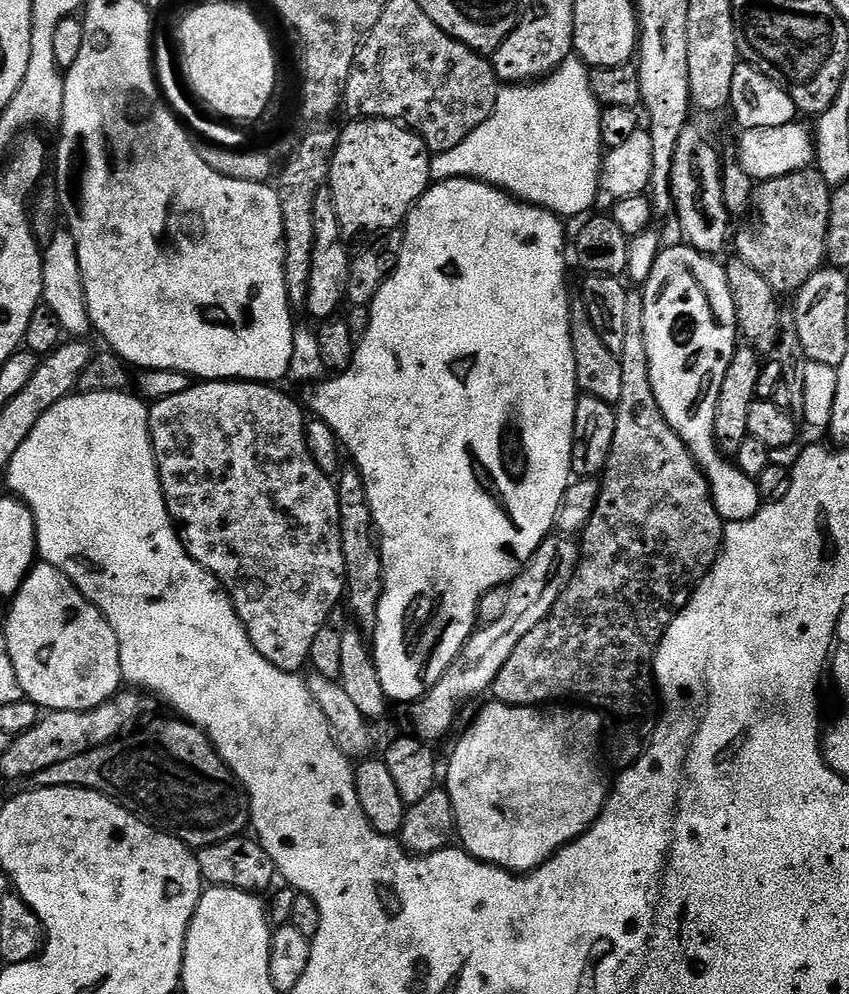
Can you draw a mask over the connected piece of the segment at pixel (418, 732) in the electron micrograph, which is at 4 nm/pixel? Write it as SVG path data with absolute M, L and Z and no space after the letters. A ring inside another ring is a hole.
M552 534L540 543L538 550L512 581L510 602L507 603L502 618L498 618L498 622L477 627L472 637L464 643L463 650L456 655L454 662L446 670L446 674L442 674L439 682L421 700L411 705L411 731L419 739L425 742L437 742L436 740L442 739L447 734L456 711L467 700L472 700L483 692L485 695L491 689L494 678L498 678L498 670L502 670L506 658L514 654L514 646L518 646L518 642L522 642L522 638L526 638L526 634L530 634L530 630L534 630L534 626L538 626L538 622L542 622L542 618L550 614L554 602L558 602L578 561L580 549L575 539L563 534Z

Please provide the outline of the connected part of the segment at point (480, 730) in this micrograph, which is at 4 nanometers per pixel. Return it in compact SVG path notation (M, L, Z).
M488 702L488 705L476 716L476 721L464 732L464 737L456 744L452 757L448 760L448 784L446 790L452 799L454 814L456 815L456 831L459 847L483 864L493 864L499 868L505 868L507 872L523 874L533 872L538 866L542 866L555 852L564 848L572 840L579 836L592 825L600 812L604 809L604 801L608 798L609 785L604 785L604 776L600 773L600 764L596 761L596 751L602 748L602 736L600 731L605 731L606 724L599 712L589 710L584 706L510 706L509 704L497 704Z

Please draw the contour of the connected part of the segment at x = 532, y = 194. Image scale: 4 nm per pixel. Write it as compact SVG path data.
M569 58L561 62L550 75L535 82L505 83L497 91L494 110L474 134L470 134L454 150L438 152L432 158L433 181L480 180L502 188L525 204L536 204L556 216L580 216L597 207L600 195L600 113L602 106L590 90L590 69L583 60Z

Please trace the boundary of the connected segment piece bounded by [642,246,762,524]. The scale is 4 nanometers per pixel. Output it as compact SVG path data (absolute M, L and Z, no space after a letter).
M687 246L680 248L665 247L658 254L654 266L650 270L650 278L642 285L644 294L644 345L648 355L648 365L650 366L650 382L654 390L654 398L662 410L662 414L668 420L668 425L676 431L682 438L682 442L692 451L692 456L696 459L697 465L701 472L705 473L709 485L712 489L712 501L718 510L718 514L725 522L733 524L754 518L760 513L762 507L762 497L757 481L753 477L746 475L741 468L736 467L735 463L729 462L725 457L720 455L720 449L716 446L716 427L714 426L714 410L718 406L718 394L722 390L722 378L726 378L726 370L730 370L730 362L734 358L738 347L738 329L736 326L736 311L734 310L734 298L730 294L728 285L728 273L723 263L719 264L719 259L711 255L699 252Z

